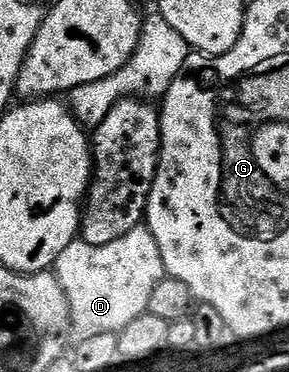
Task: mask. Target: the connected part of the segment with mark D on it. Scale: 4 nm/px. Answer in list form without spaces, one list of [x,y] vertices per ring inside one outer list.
[[[145,224],[127,232],[127,236],[119,236],[119,240],[111,240],[111,244],[96,246],[80,240],[67,244],[59,252],[55,273],[67,296],[71,334],[77,342],[91,340],[91,336],[120,334],[131,320],[147,313],[155,284],[166,277],[159,244]]]

